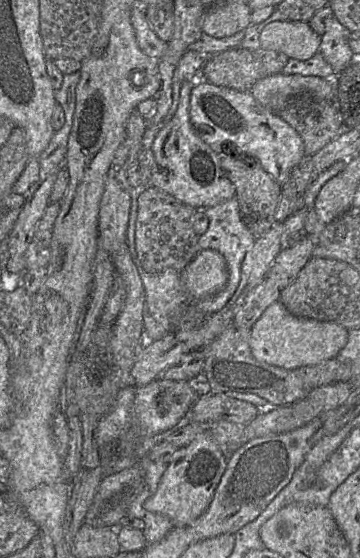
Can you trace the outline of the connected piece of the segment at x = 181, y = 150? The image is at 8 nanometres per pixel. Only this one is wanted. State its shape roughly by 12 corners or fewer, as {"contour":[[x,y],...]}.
{"contour":[[194,82],[151,150],[151,186],[194,209],[236,195],[190,122]]}

